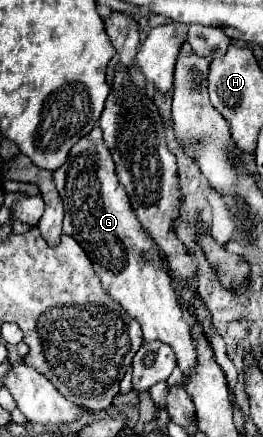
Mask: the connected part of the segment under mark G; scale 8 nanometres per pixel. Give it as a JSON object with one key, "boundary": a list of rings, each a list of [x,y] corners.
{"boundary":[[[94,126],[88,136],[74,144],[66,164],[54,172],[54,182],[66,210],[64,234],[72,236],[84,248],[102,280],[104,290],[120,302],[134,320],[138,320],[144,340],[160,340],[174,348],[178,368],[186,378],[186,372],[190,372],[196,362],[190,324],[184,318],[184,310],[172,288],[172,280],[164,268],[158,246],[138,222],[126,190],[116,178],[114,160],[102,140],[100,126]]]}

